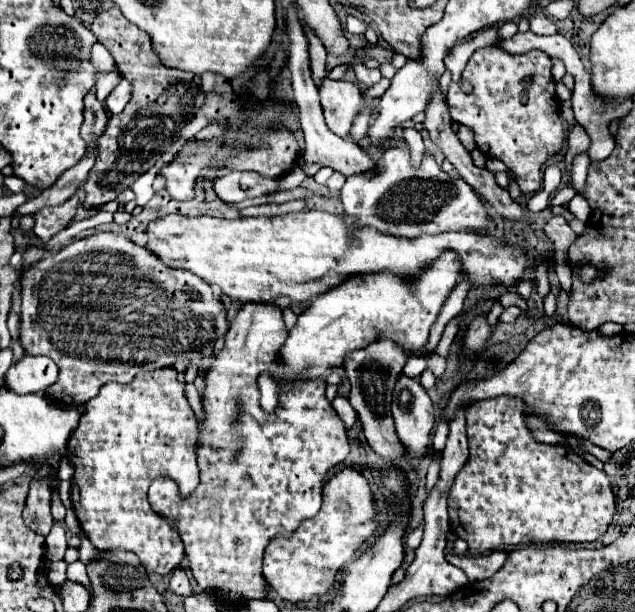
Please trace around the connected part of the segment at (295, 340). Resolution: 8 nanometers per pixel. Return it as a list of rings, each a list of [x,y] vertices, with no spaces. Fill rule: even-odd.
[[[444,251],[432,267],[416,275],[416,283],[404,283],[396,275],[352,275],[324,295],[316,297],[306,311],[298,315],[294,329],[280,347],[280,367],[288,367],[298,377],[328,377],[334,367],[342,365],[346,355],[364,349],[380,339],[392,339],[406,351],[420,351],[428,343],[432,323],[436,323],[444,301],[460,281],[460,255]]]

